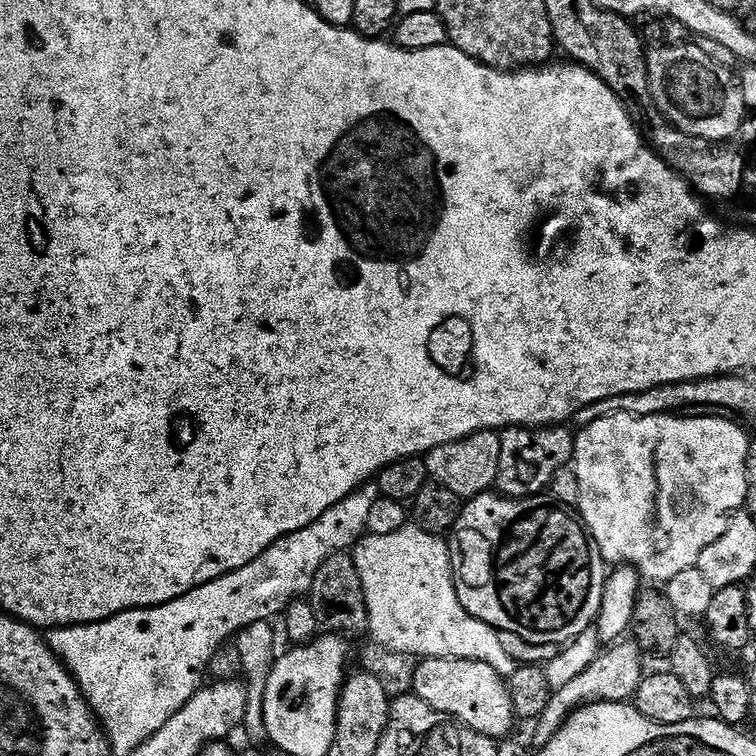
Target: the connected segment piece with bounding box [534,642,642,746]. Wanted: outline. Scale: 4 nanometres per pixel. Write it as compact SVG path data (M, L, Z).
M616 642L605 647L596 660L590 662L590 666L586 666L586 670L582 670L582 674L578 674L578 678L574 678L574 682L566 682L561 688L553 691L550 702L546 702L546 710L542 710L542 714L534 722L537 745L542 746L546 742L550 742L550 738L554 738L554 734L558 734L565 719L583 705L593 702L623 704L635 697L642 679L642 671L640 672L642 649L635 642L624 643Z

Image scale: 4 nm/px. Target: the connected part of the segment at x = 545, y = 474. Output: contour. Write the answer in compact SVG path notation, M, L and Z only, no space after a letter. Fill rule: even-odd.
M564 426L550 428L506 428L500 432L502 442L502 458L498 458L498 478L496 488L499 495L511 496L513 500L521 500L527 496L539 496L551 485L555 472L569 467L574 454L575 435Z

